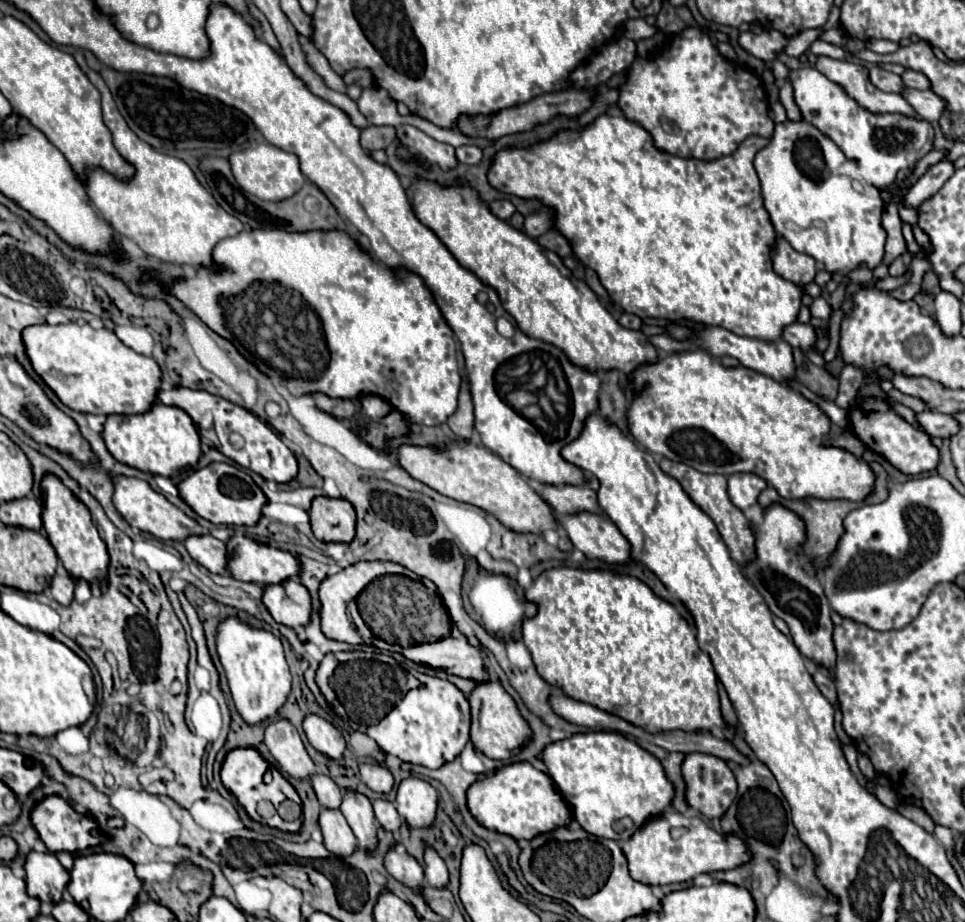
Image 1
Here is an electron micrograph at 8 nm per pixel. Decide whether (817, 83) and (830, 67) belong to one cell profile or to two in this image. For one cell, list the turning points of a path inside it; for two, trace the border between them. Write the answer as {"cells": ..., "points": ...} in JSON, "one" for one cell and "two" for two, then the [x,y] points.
{"cells":"two","points":[[814,66],[820,73],[826,75],[830,81],[843,87],[845,92],[855,100]]}

